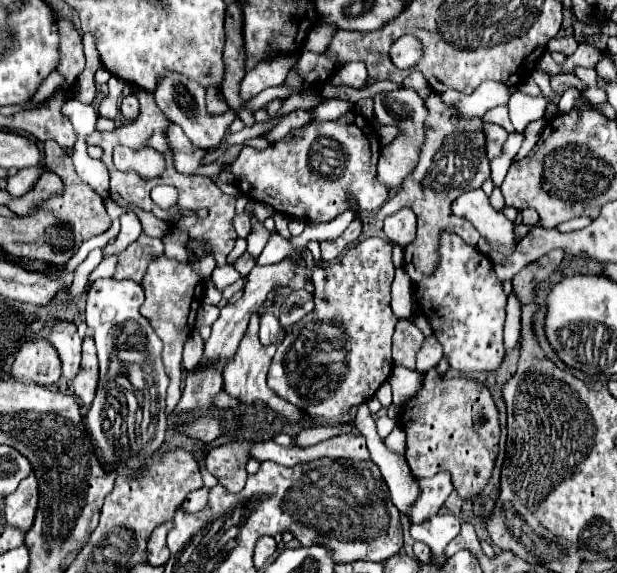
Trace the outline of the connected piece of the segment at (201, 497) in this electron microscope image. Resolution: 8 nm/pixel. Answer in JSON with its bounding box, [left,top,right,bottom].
[181,487,209,512]

